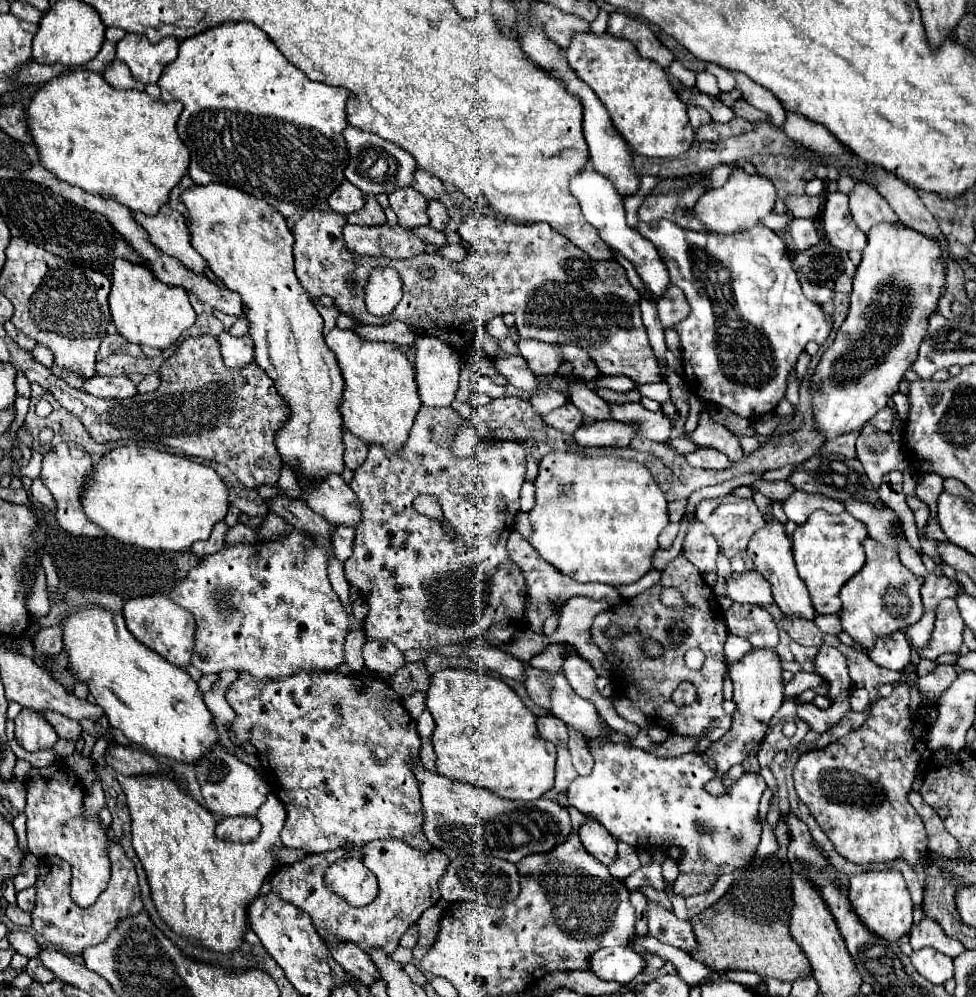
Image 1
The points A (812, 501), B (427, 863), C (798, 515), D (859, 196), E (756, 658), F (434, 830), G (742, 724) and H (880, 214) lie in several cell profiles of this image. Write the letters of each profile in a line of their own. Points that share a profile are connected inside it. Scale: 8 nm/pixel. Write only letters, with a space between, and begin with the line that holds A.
A C
B
D H
E G
F

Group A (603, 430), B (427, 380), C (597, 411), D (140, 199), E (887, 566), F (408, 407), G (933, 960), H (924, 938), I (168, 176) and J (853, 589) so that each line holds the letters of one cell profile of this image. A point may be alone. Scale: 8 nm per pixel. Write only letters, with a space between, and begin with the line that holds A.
A
B
C
D I
E J
F
G
H

